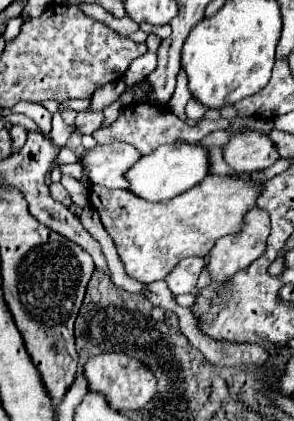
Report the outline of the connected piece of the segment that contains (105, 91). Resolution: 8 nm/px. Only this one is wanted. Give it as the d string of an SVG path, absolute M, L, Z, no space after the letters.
M123 79L111 83L109 87L97 89L97 93L91 97L91 105L87 107L87 111L103 111L107 105L111 105L113 101L117 101L119 95L121 95L125 89L127 89L127 85L125 85Z

